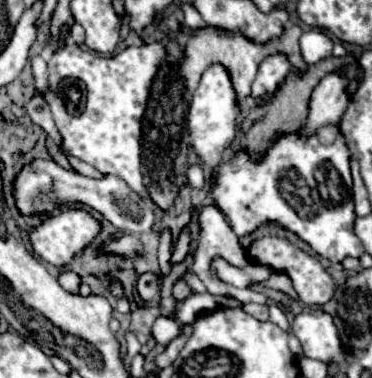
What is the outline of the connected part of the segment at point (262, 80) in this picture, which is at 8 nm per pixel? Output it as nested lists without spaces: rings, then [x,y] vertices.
[[[275,53],[265,57],[253,81],[253,95],[263,97],[267,93],[273,93],[279,87],[279,83],[287,77],[289,69],[291,69],[291,63],[285,53]]]

